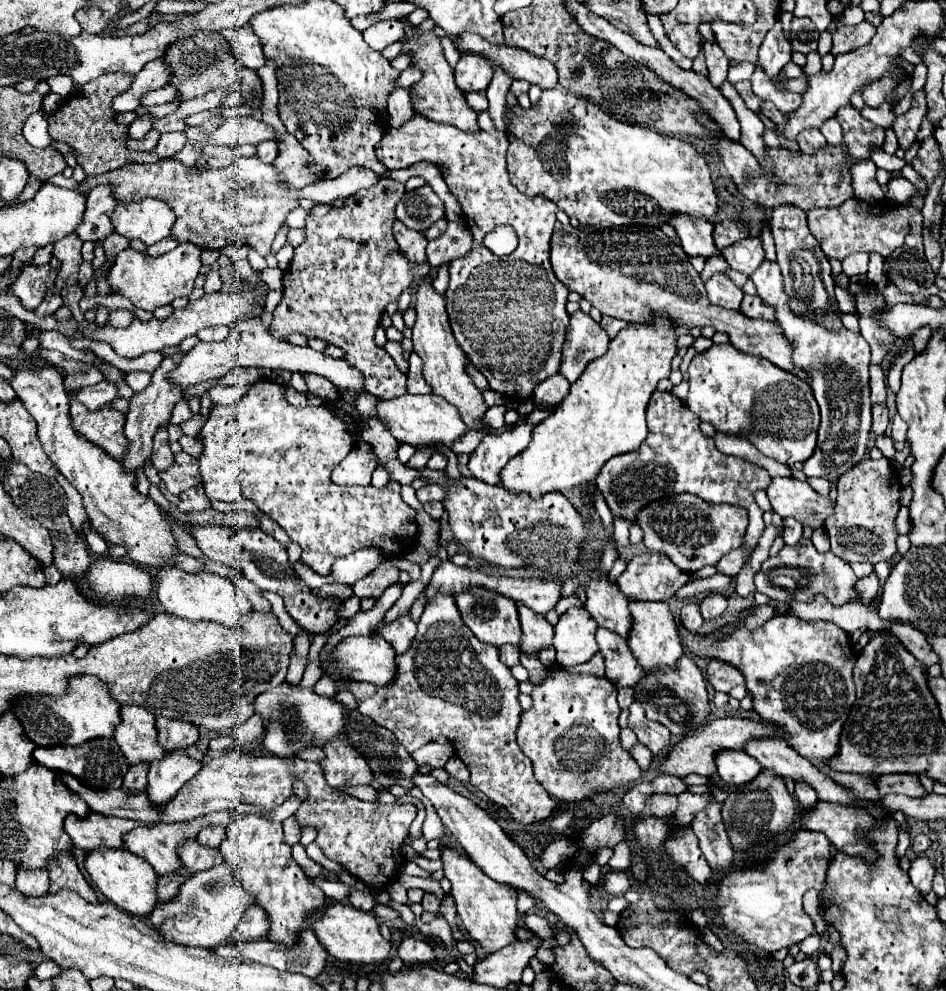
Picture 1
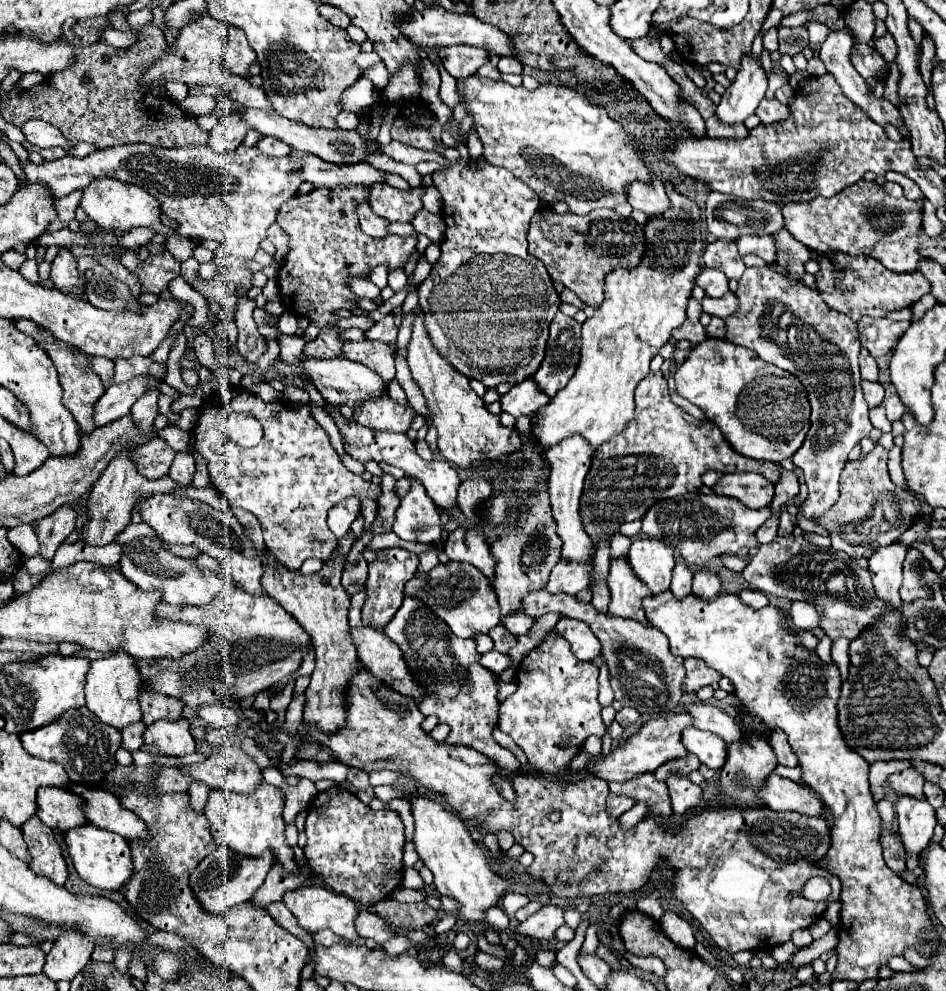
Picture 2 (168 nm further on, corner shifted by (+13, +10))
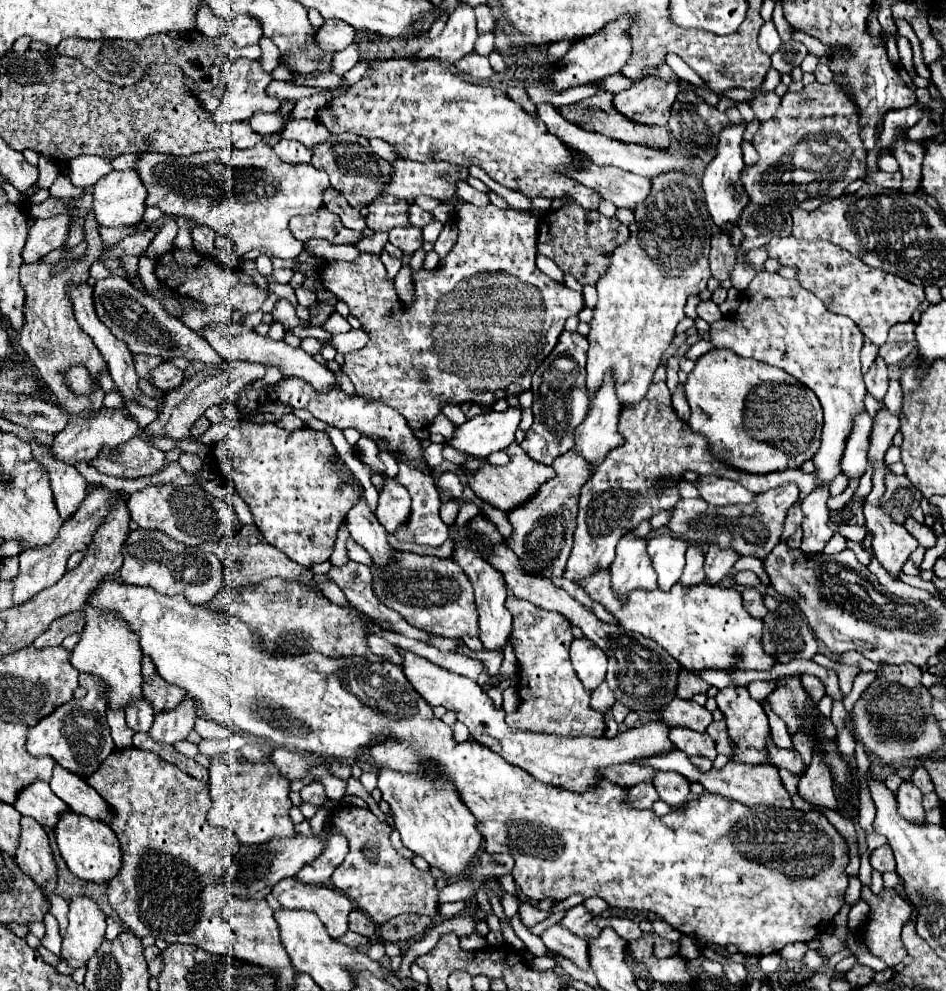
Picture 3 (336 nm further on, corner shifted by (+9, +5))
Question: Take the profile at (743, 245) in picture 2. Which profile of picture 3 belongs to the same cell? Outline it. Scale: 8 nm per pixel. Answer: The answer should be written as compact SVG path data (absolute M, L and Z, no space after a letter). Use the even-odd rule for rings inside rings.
M794 236L774 238L766 246L768 258L776 258L782 266L796 266L802 270L798 282L812 294L818 294L826 302L830 312L852 318L862 334L876 346L882 346L888 338L888 330L898 322L908 322L914 310L924 302L924 288L894 274L866 266L860 258L830 244L830 242L802 242Z

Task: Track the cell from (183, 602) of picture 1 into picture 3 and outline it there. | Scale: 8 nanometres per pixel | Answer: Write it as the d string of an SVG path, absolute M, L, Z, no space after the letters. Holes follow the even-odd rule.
M138 528L130 532L128 540L122 546L122 580L126 584L134 586L150 586L160 594L174 596L182 594L190 604L206 604L214 600L224 590L224 574L222 574L222 562L214 554L204 554L198 548L184 546L174 542L162 532L156 530L144 530Z

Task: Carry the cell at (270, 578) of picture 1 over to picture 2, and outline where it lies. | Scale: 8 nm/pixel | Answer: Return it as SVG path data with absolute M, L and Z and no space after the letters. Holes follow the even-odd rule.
M156 493L150 497L142 497L140 501L140 515L144 523L148 523L156 535L166 543L182 543L182 545L196 545L202 553L214 557L222 567L232 569L234 583L252 595L264 595L260 585L262 577L262 563L254 553L250 539L244 533L244 527L238 523L232 511L218 511L208 503L184 499L174 493Z

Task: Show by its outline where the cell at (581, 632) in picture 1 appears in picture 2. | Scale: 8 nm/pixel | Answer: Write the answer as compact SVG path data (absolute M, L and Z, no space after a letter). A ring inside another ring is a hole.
M562 617L556 625L556 631L572 645L572 653L578 661L594 661L600 657L600 641L594 637L592 629L586 627L582 621Z

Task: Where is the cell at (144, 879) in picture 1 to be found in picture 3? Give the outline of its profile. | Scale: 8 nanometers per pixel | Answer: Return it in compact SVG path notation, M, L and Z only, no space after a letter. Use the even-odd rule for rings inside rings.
M66 812L64 818L60 818L56 826L56 842L58 842L60 854L66 860L70 872L82 880L106 884L112 878L116 878L122 868L120 842L116 834L110 830L110 826L98 820L92 820L92 818L74 814L74 812Z

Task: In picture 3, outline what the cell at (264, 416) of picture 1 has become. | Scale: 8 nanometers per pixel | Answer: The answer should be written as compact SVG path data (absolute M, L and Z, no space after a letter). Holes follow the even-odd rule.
M242 420L218 446L230 456L230 480L242 500L248 504L254 516L254 524L264 534L266 542L306 568L320 562L328 562L342 520L364 494L364 488L356 478L348 478L346 482L344 470L340 470L340 466L346 464L332 446L328 434L312 430L308 426L302 430L284 430L274 422L256 424L250 420Z

